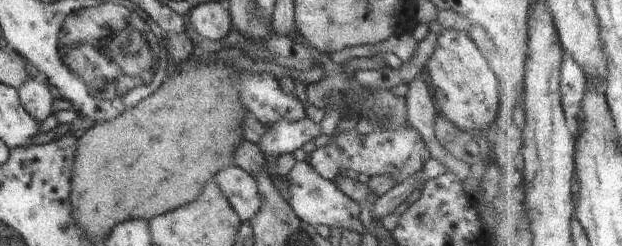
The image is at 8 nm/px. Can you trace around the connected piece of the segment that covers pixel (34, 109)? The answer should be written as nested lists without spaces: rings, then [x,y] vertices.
[[[31,78],[17,90],[21,104],[38,123],[53,114],[51,106],[54,98],[42,79]]]

